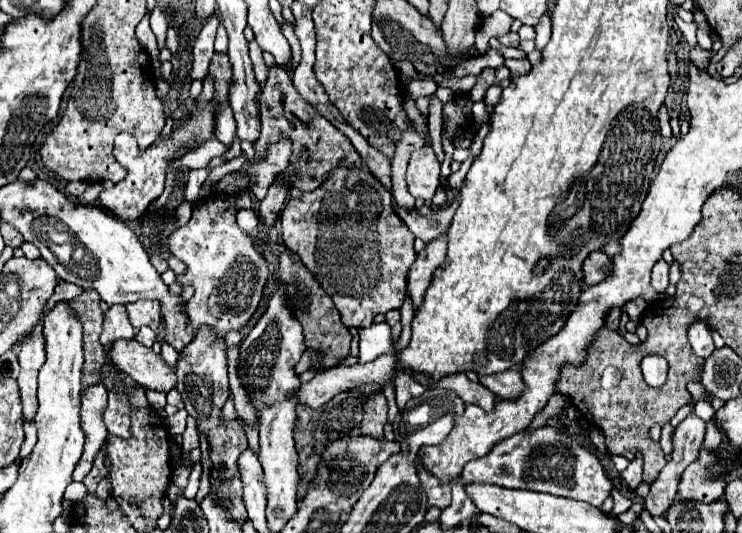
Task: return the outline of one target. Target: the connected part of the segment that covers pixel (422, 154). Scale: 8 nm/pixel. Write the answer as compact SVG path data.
M431 143L420 150L414 150L406 170L408 192L414 198L432 200L436 188L440 186L440 162L434 156Z

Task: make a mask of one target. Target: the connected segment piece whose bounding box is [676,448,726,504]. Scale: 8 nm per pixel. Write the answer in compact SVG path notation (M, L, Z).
M702 448L702 454L698 456L698 462L690 464L684 474L682 480L678 484L678 494L676 494L676 502L716 502L720 500L720 496L724 494L726 482L722 482L722 478L714 480L714 478L706 478L706 474L702 474L702 470L706 470L706 466L710 466L710 462L718 462L718 454L708 452L706 448Z

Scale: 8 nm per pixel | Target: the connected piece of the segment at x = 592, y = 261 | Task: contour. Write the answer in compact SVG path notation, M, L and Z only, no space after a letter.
M594 252L590 254L584 264L582 264L582 272L584 272L584 284L586 286L592 286L592 284L598 284L602 280L602 276L606 278L610 270L610 258L602 252Z

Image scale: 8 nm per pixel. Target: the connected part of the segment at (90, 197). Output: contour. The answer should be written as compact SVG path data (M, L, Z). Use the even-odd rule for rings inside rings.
M94 182L94 184L88 184L86 191L78 197L80 202L84 204L90 204L98 199L100 192L104 189L101 182Z

